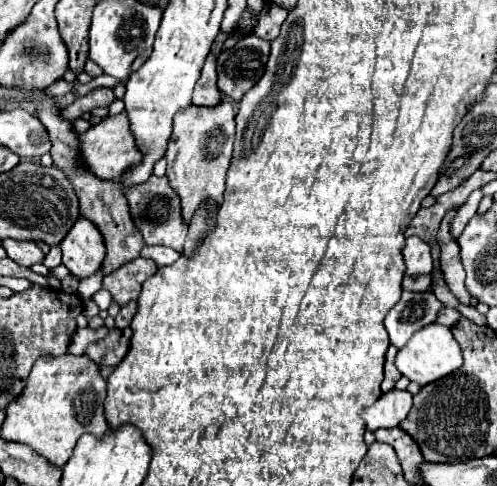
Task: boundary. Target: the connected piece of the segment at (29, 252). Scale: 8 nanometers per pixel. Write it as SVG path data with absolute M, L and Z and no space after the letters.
M3 240L1 246L7 250L7 256L21 266L33 266L33 264L41 264L45 260L43 250L37 246L37 242L31 242L31 240L25 240L25 242Z

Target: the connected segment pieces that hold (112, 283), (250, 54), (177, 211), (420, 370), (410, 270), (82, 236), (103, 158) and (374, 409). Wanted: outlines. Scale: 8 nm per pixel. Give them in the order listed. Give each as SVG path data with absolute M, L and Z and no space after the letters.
M135 258L135 262L127 262L127 266L121 266L119 270L103 276L103 288L113 292L113 298L119 306L125 306L127 302L139 298L143 282L153 276L155 270L157 264L153 260Z
M251 34L241 38L233 48L217 58L219 90L239 102L243 94L257 84L265 72L269 58L269 42Z
M151 176L143 184L129 186L125 190L125 196L129 202L131 218L137 226L137 230L141 232L145 244L163 244L177 252L183 248L183 242L187 236L187 224L183 220L183 212L181 212L181 198L179 198L179 194L175 194L175 190L171 190L167 176L163 176L163 178Z
M433 322L431 326L425 326L423 330L417 330L409 338L409 342L397 352L397 358L395 358L395 366L399 368L399 372L405 378L417 382L419 386L425 386L429 382L435 382L435 380L439 380L439 378L455 372L461 364L463 364L461 348L459 348L459 344L453 338L451 328L441 326L437 322Z
M415 236L407 238L407 244L403 248L403 260L407 266L407 274L431 274L433 270L433 258L431 258L431 250L429 246Z
M79 214L75 226L67 232L67 238L63 238L59 246L63 250L63 264L77 278L91 276L105 258L103 236L83 214Z
M121 112L117 116L107 116L103 122L91 126L85 134L81 134L81 156L87 162L87 168L99 176L99 178L109 178L109 180L119 180L123 172L143 160L143 152L139 150L135 136L131 134L129 128L129 118L127 112Z
M391 390L383 394L375 404L361 412L369 430L397 428L399 422L409 414L413 396L407 390Z

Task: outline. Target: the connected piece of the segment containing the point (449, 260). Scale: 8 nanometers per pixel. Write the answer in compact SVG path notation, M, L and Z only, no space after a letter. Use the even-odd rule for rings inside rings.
M459 208L449 210L447 218L443 218L441 226L439 226L439 248L441 248L441 272L445 276L445 282L449 286L449 290L463 302L469 304L471 296L465 290L465 270L459 262L459 244L457 240L451 236L451 220L455 218Z

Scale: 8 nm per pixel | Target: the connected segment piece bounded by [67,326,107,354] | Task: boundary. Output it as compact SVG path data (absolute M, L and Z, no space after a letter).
M79 328L77 334L71 338L71 344L69 344L69 354L83 354L85 348L95 342L95 340L101 340L103 336L107 334L107 328L99 328L99 330L91 330L91 328Z

